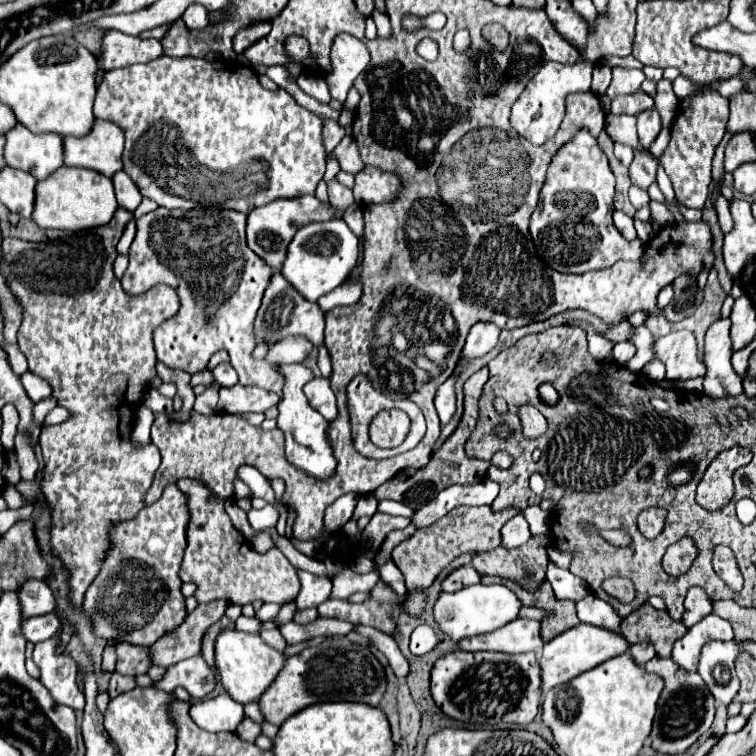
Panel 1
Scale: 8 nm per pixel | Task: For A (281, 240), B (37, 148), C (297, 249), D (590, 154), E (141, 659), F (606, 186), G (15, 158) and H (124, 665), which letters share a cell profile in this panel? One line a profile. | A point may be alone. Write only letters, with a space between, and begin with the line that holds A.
A
B G
C
D F
E H

